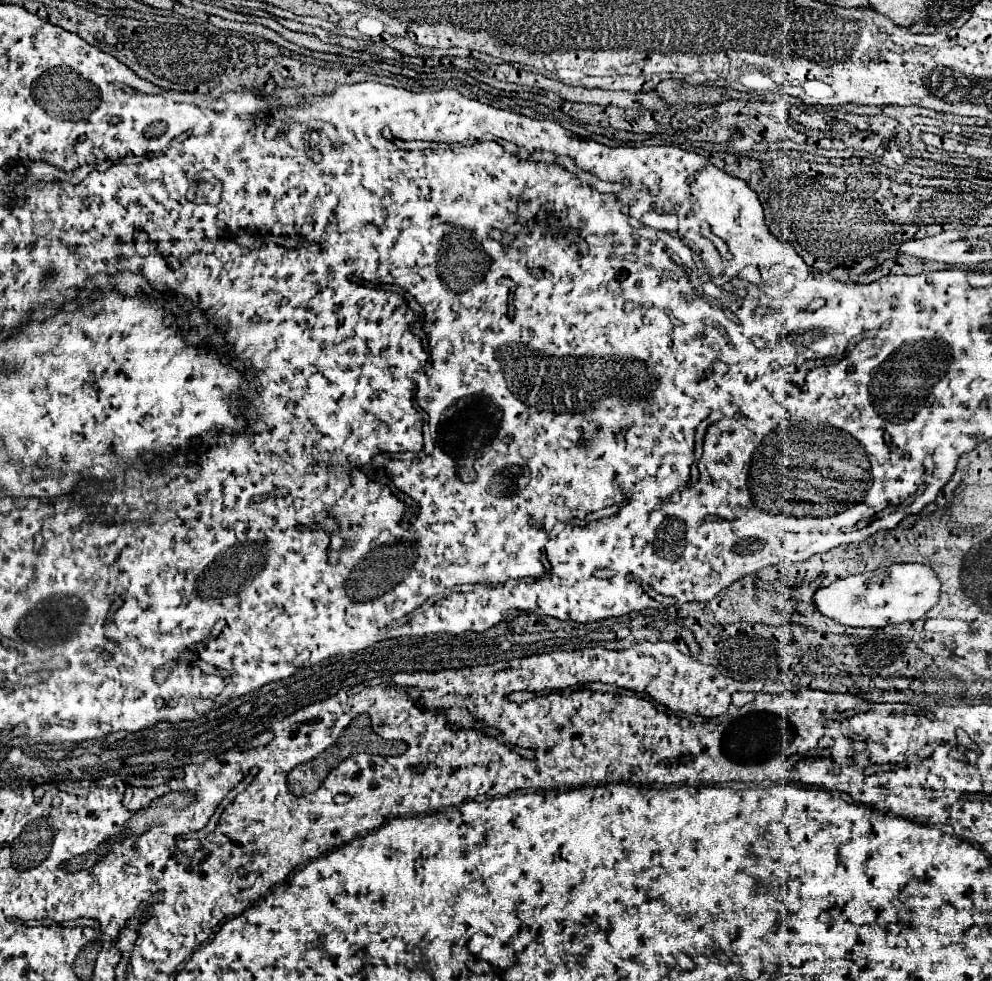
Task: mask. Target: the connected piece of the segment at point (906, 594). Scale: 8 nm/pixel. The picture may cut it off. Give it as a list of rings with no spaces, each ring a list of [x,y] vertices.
[[[903,563],[891,565],[887,569],[877,569],[871,573],[851,575],[847,579],[835,581],[829,587],[821,587],[813,603],[817,609],[849,627],[885,627],[889,623],[905,623],[917,621],[925,617],[929,609],[933,609],[939,601],[939,577],[929,565],[921,563]]]

